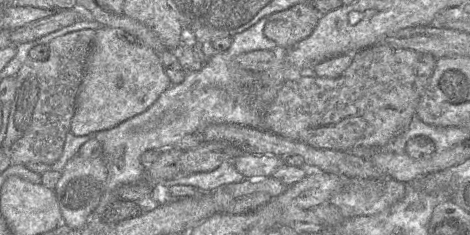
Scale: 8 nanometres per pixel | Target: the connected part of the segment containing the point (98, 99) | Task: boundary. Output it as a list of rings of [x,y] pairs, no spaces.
[[[103,26],[96,30],[86,60],[83,79],[76,96],[70,132],[76,136],[84,136],[111,129],[146,111],[171,84],[156,51],[121,29]]]

